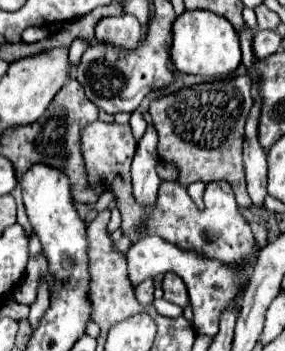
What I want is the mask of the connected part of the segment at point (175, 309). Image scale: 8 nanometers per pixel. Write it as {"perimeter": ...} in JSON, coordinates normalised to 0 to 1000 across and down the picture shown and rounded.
{"perimeter":[[[572,849],[547,852],[547,858],[540,858],[540,875],[547,875],[547,886],[554,886],[561,897],[575,897],[575,903],[632,903],[632,897],[639,897],[639,880],[632,880],[625,869],[604,869],[604,863],[575,858]]]}

